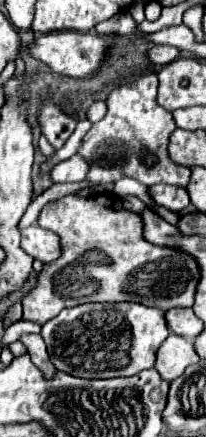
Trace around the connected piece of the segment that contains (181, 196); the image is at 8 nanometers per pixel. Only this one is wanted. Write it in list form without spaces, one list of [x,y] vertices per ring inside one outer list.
[[[154,184],[154,186],[148,188],[148,194],[156,204],[166,206],[174,212],[182,212],[184,208],[190,206],[188,192],[184,188],[172,186],[172,184]]]

